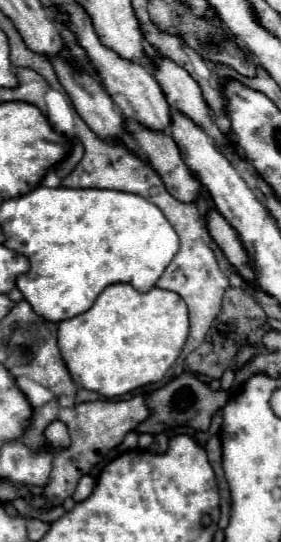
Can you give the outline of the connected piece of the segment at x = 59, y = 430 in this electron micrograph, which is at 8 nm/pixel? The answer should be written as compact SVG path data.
M55 421L47 427L45 437L51 441L53 447L67 447L69 445L69 435L67 435L67 427L61 421Z

